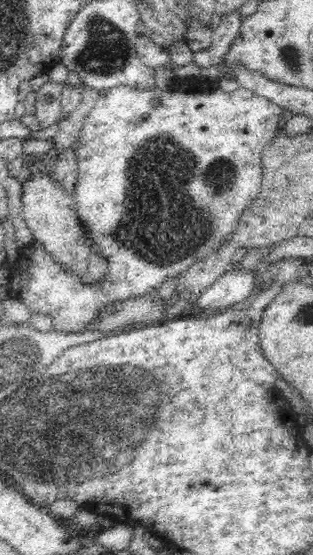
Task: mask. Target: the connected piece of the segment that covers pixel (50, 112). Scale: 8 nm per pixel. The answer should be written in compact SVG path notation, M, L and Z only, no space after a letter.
M50 81L37 91L35 117L42 129L52 125L59 118L62 89L64 89L64 83Z

